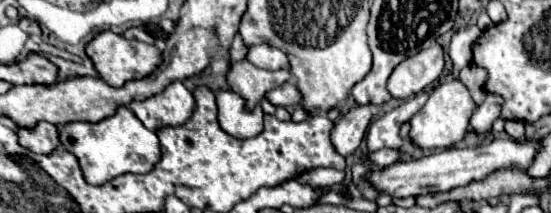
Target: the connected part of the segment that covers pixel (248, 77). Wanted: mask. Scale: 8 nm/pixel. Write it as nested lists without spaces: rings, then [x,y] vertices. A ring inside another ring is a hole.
[[[248,60],[234,62],[228,72],[230,88],[248,100],[248,108],[254,108],[266,96],[266,92],[288,80],[292,80],[290,70],[262,70],[248,64]]]

